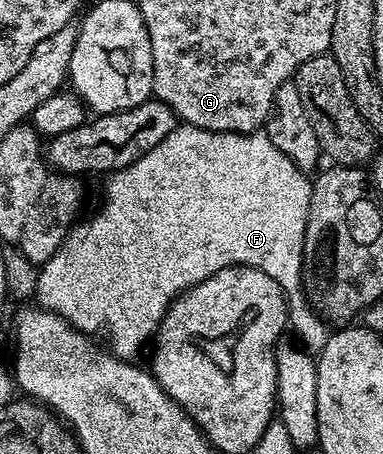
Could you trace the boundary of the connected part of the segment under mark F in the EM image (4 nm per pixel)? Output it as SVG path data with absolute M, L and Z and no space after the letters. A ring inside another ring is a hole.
M179 125L169 133L169 137L165 137L165 141L161 141L161 145L149 149L149 153L133 161L133 165L108 174L106 179L107 188L103 191L103 204L100 205L99 212L92 219L80 218L61 241L57 253L53 253L53 257L49 257L49 261L45 261L39 267L34 293L38 306L47 311L56 311L61 318L69 321L71 326L89 336L104 335L111 342L110 350L117 358L131 361L147 342L147 346L152 342L153 336L158 332L160 321L177 296L188 291L190 287L196 287L201 281L213 277L213 273L226 267L255 267L273 278L283 291L288 306L287 323L295 331L300 346L313 355L318 354L318 351L324 347L331 332L330 328L319 313L308 304L303 292L303 242L305 225L309 217L312 180L292 159L285 157L285 153L281 153L281 149L277 149L277 145L273 145L273 141L265 133L238 135L232 131L206 131L200 127Z

